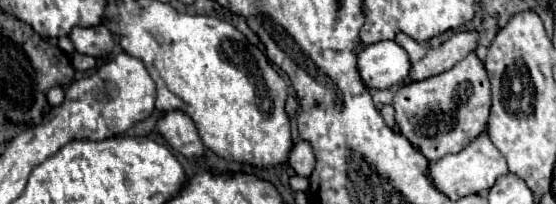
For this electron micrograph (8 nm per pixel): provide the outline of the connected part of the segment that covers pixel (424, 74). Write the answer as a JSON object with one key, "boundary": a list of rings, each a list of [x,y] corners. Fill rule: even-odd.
{"boundary":[[[477,31],[455,33],[437,49],[423,47],[405,33],[397,33],[395,41],[401,47],[405,47],[405,51],[409,51],[411,55],[413,69],[409,73],[409,79],[427,79],[429,75],[439,75],[441,71],[449,71],[449,67],[465,59],[467,53],[475,51],[479,45],[479,33]]]}

